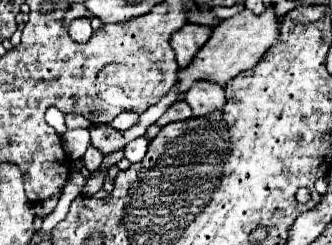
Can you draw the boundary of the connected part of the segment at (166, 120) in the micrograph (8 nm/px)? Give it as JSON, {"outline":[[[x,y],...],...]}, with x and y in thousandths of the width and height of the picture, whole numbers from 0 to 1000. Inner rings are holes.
{"outline":[[[542,408],[542,416],[524,416],[524,424],[494,457],[494,473],[488,473],[470,506],[476,506],[476,514],[500,514],[500,506],[512,506],[512,498],[560,490],[560,482],[572,482],[572,473],[578,473],[572,433],[566,433],[566,424],[554,424],[554,416]]]}

